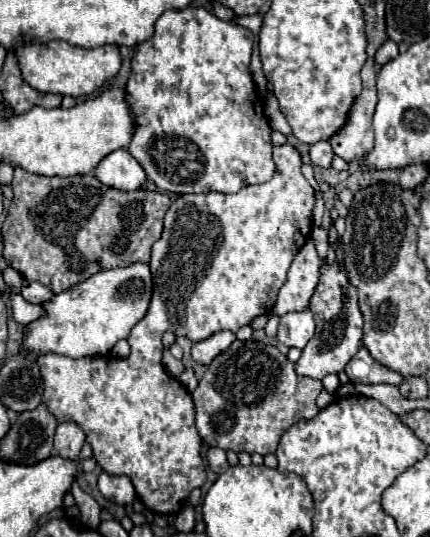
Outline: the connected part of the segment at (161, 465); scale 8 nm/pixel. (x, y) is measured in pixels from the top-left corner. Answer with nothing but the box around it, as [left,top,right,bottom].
[37,144,315,514]

